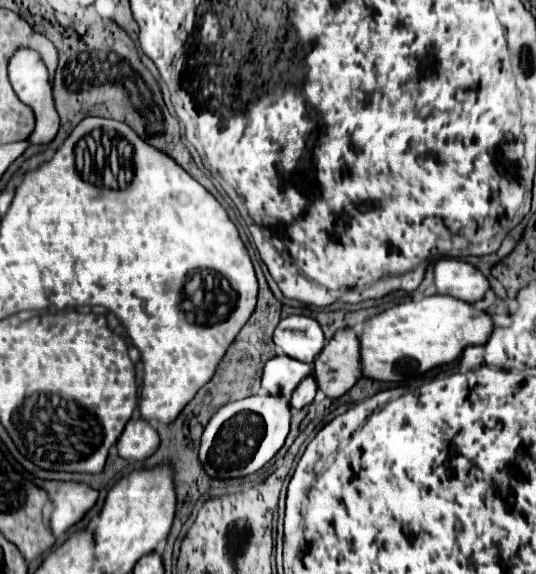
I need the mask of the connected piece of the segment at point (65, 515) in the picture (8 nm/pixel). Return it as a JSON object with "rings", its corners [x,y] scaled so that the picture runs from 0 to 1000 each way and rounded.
{"rings":[[[86,840],[82,850],[101,878],[93,895],[93,923],[101,937],[112,937],[131,916],[149,909],[183,868],[179,854],[142,840]]]}

